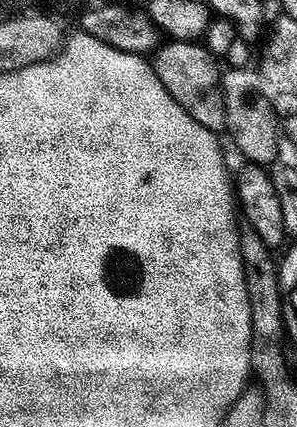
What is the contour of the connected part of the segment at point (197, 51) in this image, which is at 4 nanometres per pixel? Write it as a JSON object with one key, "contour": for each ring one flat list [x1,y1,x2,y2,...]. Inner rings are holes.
{"contour":[[171,39,153,53,152,67,164,90,168,90,168,94,172,94,172,98,176,98,176,102,180,102,180,106,184,106,184,110,200,122,200,126,218,134,225,129,226,112,222,109,220,67,213,59,217,60,210,49,199,43]]}

